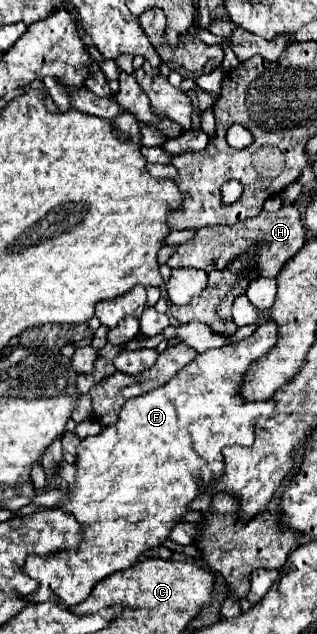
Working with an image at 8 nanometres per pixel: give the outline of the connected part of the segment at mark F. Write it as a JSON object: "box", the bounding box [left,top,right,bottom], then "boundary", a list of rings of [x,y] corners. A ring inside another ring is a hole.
{"box":[24,322,278,608],"boundary":[[[264,322],[254,330],[254,334],[242,342],[226,344],[222,348],[206,350],[194,358],[186,368],[182,368],[164,386],[126,400],[118,414],[118,422],[102,428],[98,436],[88,436],[76,448],[76,480],[68,484],[68,496],[58,500],[54,508],[72,514],[82,528],[82,542],[78,550],[54,552],[50,556],[28,556],[24,572],[30,574],[40,586],[26,600],[44,602],[58,596],[58,604],[64,608],[76,606],[90,590],[104,578],[118,570],[134,566],[140,556],[154,546],[160,546],[168,538],[172,526],[188,512],[186,506],[200,494],[194,476],[202,476],[206,482],[220,476],[224,470],[222,448],[228,444],[252,446],[254,444],[254,424],[258,418],[266,418],[274,410],[272,400],[246,402],[240,396],[240,384],[248,366],[260,356],[268,354],[278,340],[276,324]]]}

